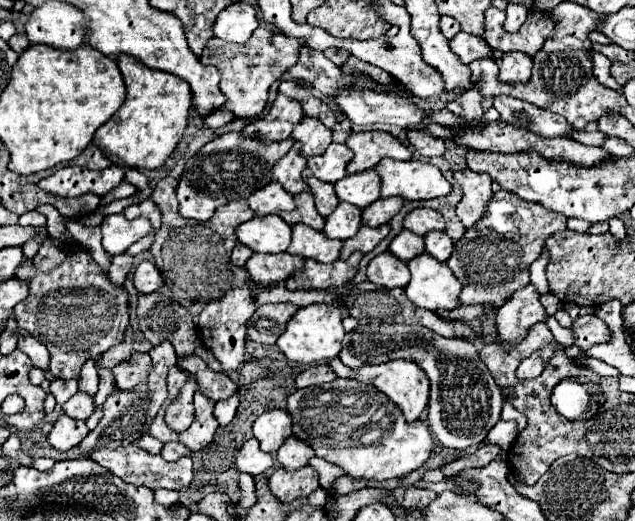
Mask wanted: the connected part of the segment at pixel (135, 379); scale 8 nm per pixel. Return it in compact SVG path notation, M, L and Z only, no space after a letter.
M136 352L128 362L122 362L112 370L116 386L122 390L134 388L138 382L146 382L148 372L150 372L150 356L140 352Z

